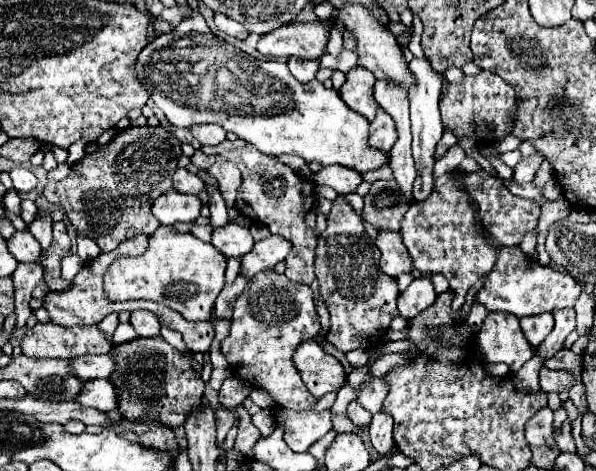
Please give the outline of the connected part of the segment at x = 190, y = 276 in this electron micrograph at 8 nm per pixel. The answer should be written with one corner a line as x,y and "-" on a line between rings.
159,227
151,235
147,253
139,257
119,257
105,273
107,295
111,301
149,299
163,303
189,321
207,321
211,307
225,285
227,257
211,243
197,239
193,233
177,233
171,227

